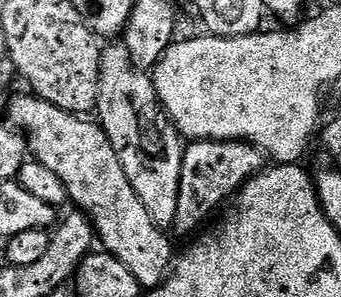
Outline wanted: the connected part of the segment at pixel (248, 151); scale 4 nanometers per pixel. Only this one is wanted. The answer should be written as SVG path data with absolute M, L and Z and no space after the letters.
M195 140L187 143L182 153L180 202L176 202L173 235L193 237L203 227L201 224L218 207L221 209L227 202L233 201L239 190L263 167L264 153L244 140Z

